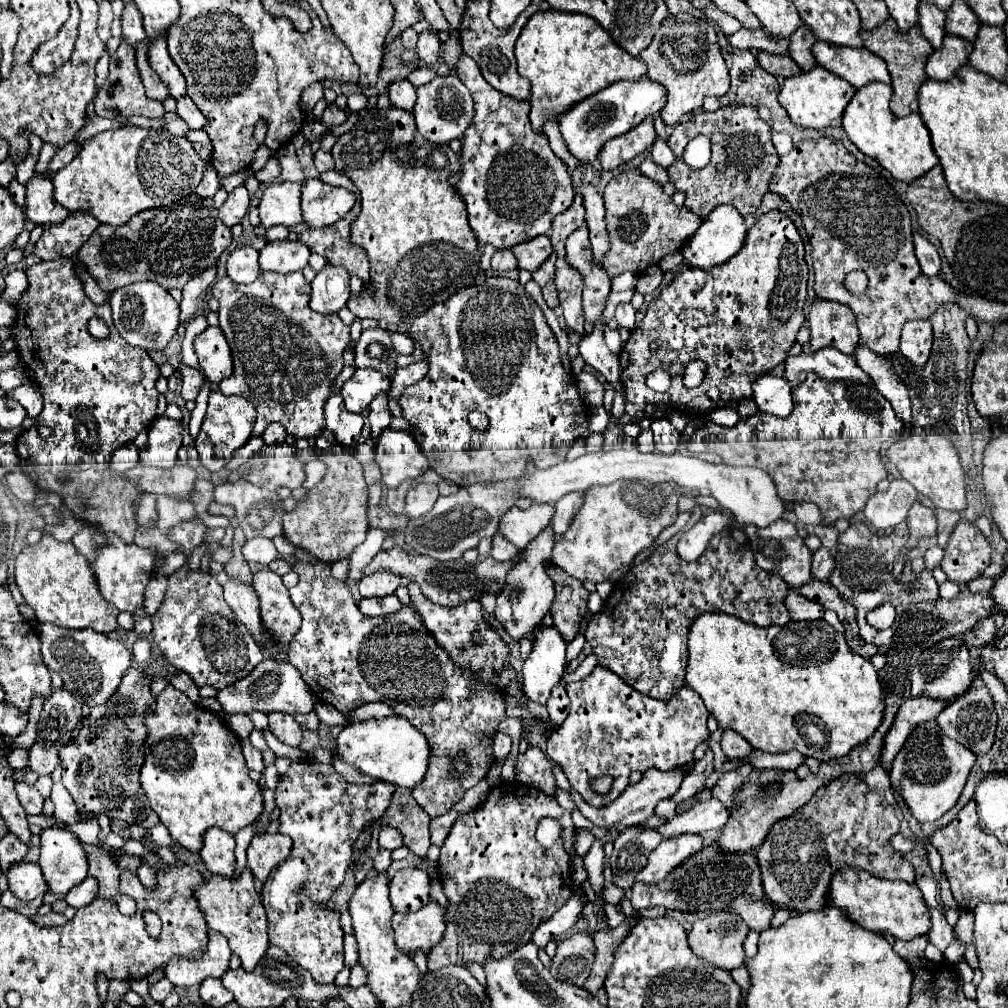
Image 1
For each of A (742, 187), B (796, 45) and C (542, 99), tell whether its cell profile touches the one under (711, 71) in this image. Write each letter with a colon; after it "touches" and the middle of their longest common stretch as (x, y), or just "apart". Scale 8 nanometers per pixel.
A: touches (684, 116)
B: apart
C: touches (645, 64)

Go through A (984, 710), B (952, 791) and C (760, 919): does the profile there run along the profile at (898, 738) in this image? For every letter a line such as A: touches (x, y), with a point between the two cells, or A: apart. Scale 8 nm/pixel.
A: touches (941, 710)
B: touches (907, 738)
C: apart

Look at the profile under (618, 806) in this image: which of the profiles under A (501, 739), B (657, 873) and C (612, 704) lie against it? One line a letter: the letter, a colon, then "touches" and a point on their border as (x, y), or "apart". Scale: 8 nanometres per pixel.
A: apart
B: apart
C: touches (604, 805)

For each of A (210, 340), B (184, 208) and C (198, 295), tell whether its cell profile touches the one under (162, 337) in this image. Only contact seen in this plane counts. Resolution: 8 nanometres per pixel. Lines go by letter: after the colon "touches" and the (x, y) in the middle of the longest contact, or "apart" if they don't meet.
A: apart
B: touches (142, 281)
C: touches (179, 313)

